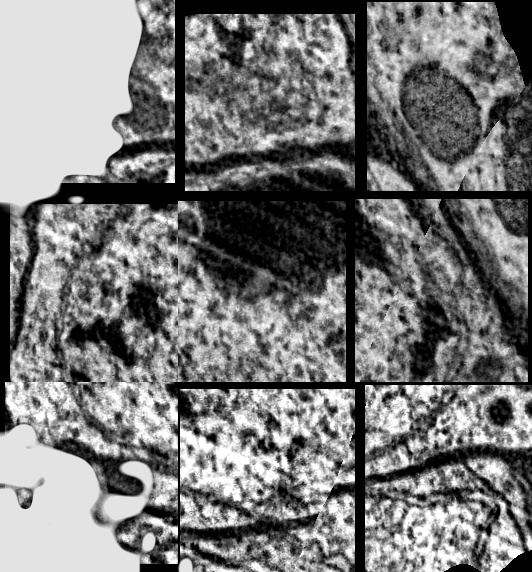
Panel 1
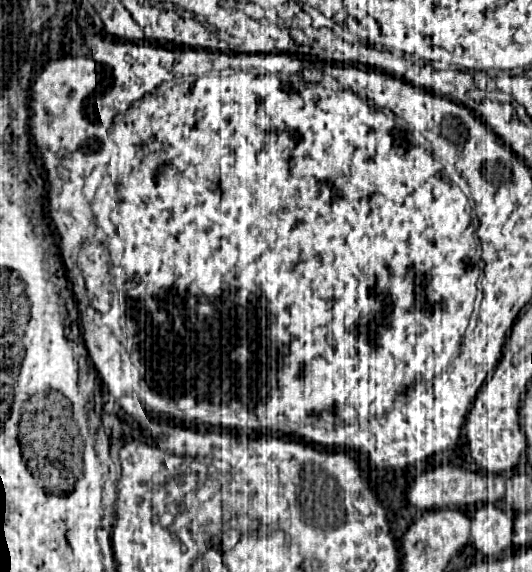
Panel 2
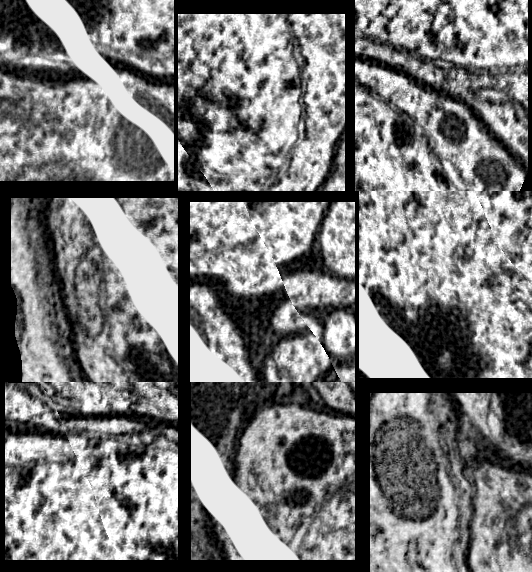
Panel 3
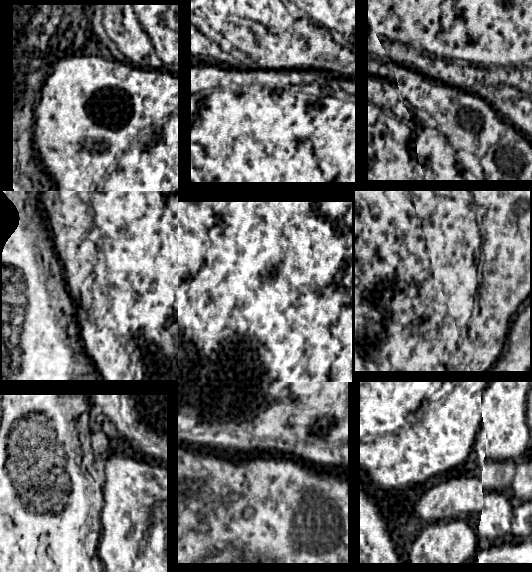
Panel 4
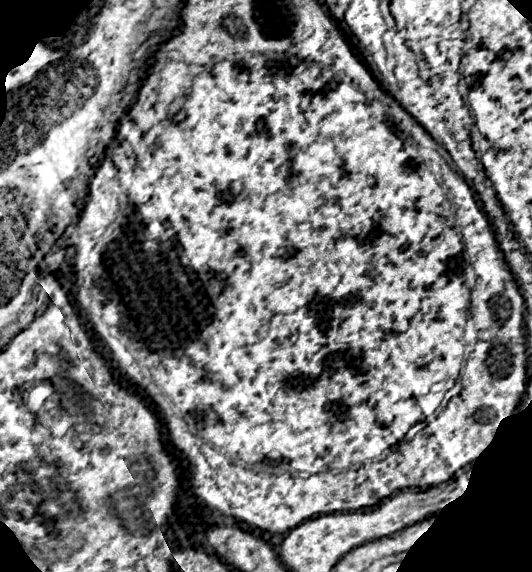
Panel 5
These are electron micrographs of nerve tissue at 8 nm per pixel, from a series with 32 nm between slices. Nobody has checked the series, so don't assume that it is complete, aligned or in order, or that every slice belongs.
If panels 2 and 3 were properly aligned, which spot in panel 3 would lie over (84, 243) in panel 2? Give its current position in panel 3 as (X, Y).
(82, 258)

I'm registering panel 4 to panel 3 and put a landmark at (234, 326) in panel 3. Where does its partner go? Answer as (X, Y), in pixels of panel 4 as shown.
(382, 512)

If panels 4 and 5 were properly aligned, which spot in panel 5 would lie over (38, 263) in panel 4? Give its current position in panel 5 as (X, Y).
(118, 88)

